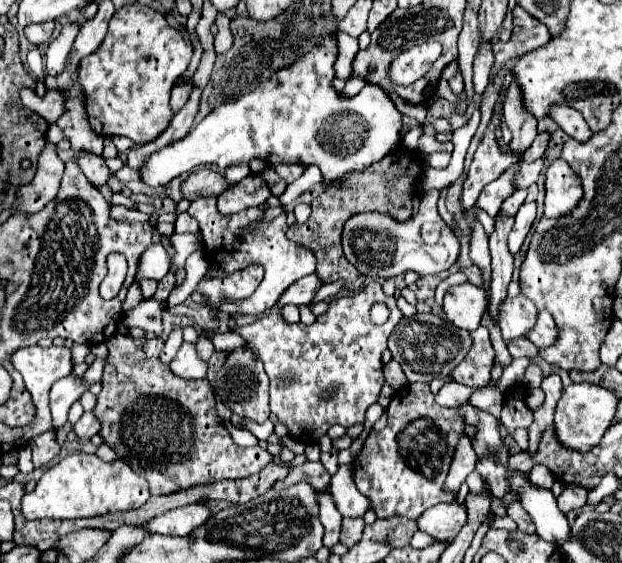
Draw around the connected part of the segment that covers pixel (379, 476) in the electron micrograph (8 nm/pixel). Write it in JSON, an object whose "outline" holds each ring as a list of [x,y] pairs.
{"outline":[[[407,384],[405,388],[397,390],[397,392],[393,394],[389,406],[387,406],[387,426],[385,426],[381,432],[371,432],[369,438],[367,438],[367,442],[365,442],[365,446],[363,446],[363,450],[361,450],[359,456],[353,460],[353,480],[355,480],[357,488],[359,488],[359,492],[365,494],[365,496],[371,500],[371,506],[373,506],[373,510],[375,510],[375,514],[377,514],[379,518],[405,516],[405,518],[417,520],[427,508],[431,508],[431,506],[435,506],[435,504],[439,504],[439,502],[451,502],[455,496],[443,492],[443,484],[445,484],[445,478],[447,478],[447,472],[449,472],[449,466],[451,466],[451,456],[455,454],[455,444],[457,444],[457,440],[459,440],[459,434],[463,434],[463,422],[461,422],[461,418],[455,414],[455,410],[451,410],[451,408],[441,408],[439,404],[433,402],[433,394],[431,394],[431,390],[429,390],[429,384]]]}

